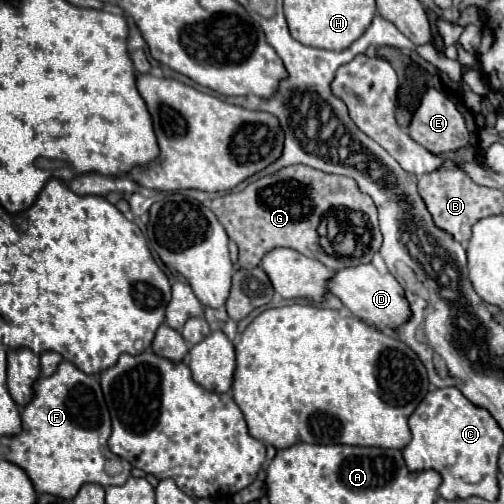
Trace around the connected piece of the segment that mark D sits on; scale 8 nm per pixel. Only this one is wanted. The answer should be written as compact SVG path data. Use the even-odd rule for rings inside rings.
M381 257L378 258L378 267L369 263L337 270L333 274L333 278L327 282L327 288L349 308L349 312L353 316L357 316L361 320L369 320L379 328L393 330L411 316L401 284L395 280L393 274L390 274Z

